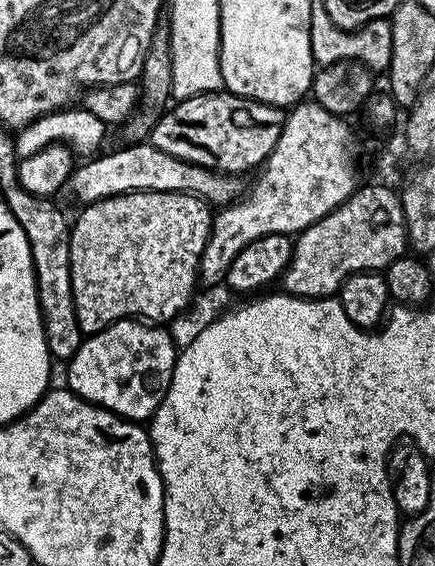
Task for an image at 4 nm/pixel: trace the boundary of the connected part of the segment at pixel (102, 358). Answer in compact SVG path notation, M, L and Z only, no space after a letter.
M122 318L119 322L111 322L97 334L90 334L84 339L75 352L75 356L67 363L69 370L68 389L78 394L85 402L94 402L121 418L130 420L148 420L159 408L163 396L169 387L173 375L173 365L177 363L178 347L173 347L173 338L166 327L161 324L150 324L145 320Z

